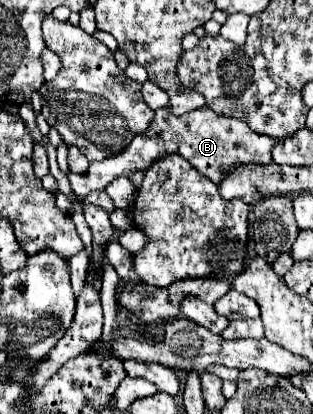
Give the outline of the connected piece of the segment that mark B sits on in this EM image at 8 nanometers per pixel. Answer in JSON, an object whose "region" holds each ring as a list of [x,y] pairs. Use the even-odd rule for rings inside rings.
{"region":[[[164,106],[164,108],[156,110],[156,116],[154,116],[150,128],[144,134],[134,136],[134,140],[128,144],[126,150],[122,150],[118,156],[110,156],[102,162],[92,162],[90,170],[86,174],[70,174],[68,180],[70,180],[72,192],[78,198],[86,198],[94,190],[104,190],[118,176],[146,172],[146,168],[150,168],[150,164],[154,160],[168,156],[168,154],[180,154],[200,174],[208,176],[218,186],[218,180],[222,180],[222,176],[226,176],[226,172],[230,172],[230,168],[234,168],[234,164],[270,164],[274,142],[278,144],[278,140],[274,140],[270,136],[254,134],[242,120],[220,116],[214,110],[210,110],[208,106],[188,112],[184,116],[178,116],[178,118],[170,112],[168,106]]]}

